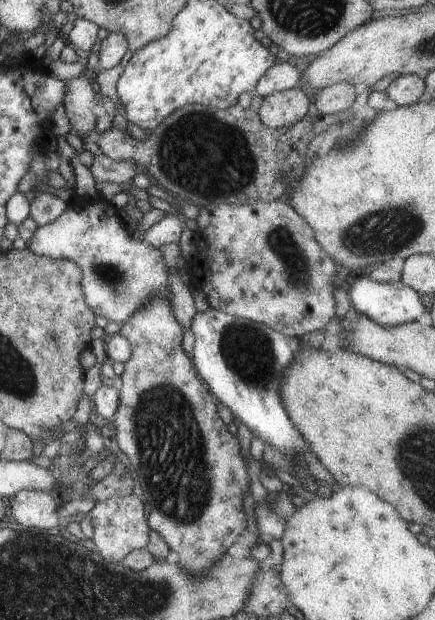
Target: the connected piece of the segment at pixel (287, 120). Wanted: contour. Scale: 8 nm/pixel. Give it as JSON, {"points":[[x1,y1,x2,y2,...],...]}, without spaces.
{"points":[[293,87,279,92,272,92,264,97,259,116,264,125,280,129,292,126,312,112,308,91]]}

